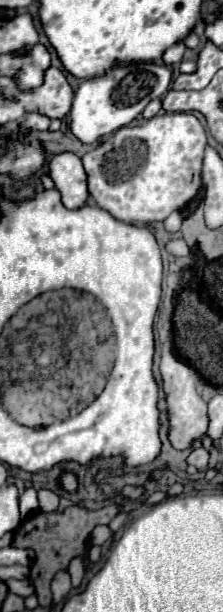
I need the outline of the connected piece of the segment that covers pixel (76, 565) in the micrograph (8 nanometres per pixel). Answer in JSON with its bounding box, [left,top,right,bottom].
[68,557,84,587]

